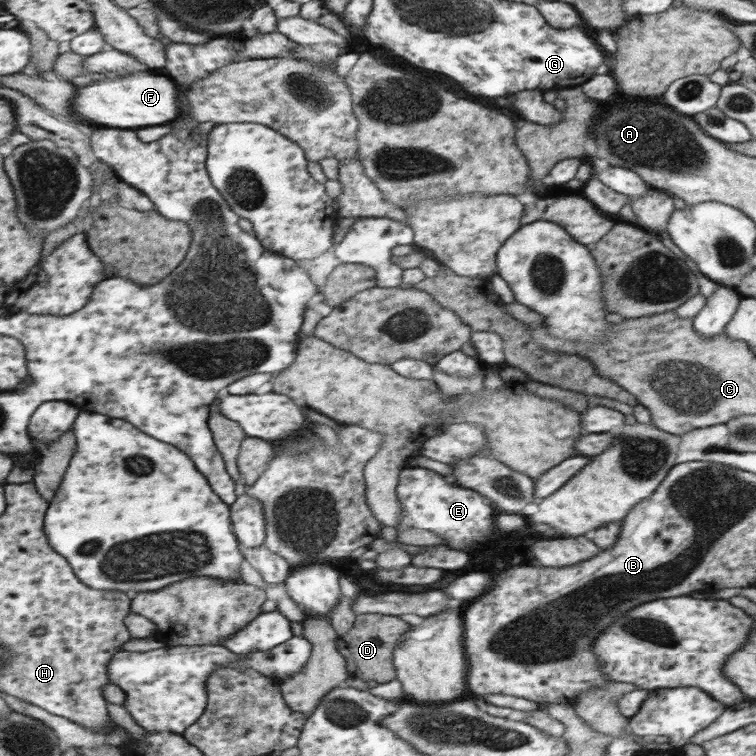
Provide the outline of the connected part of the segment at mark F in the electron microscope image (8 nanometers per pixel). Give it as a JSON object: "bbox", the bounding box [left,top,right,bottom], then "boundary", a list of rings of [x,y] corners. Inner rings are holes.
{"bbox":[74,72,182,128],"boundary":[[[135,72],[113,78],[102,78],[77,89],[74,110],[84,122],[109,128],[135,128],[161,126],[177,121],[182,107],[179,88],[175,80],[167,74]]]}

